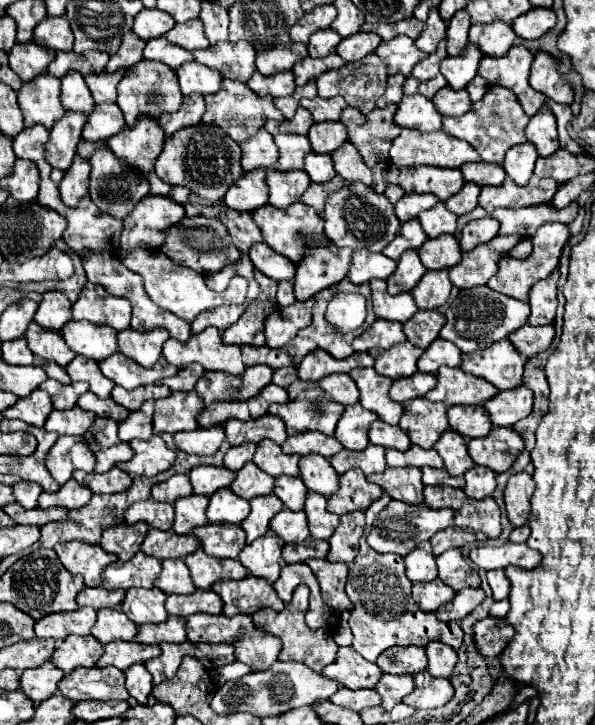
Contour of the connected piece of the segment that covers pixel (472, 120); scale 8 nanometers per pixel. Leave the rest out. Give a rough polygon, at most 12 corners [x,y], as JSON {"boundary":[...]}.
{"boundary":[[490,86],[442,130],[484,162],[526,142],[530,118],[512,90]]}

